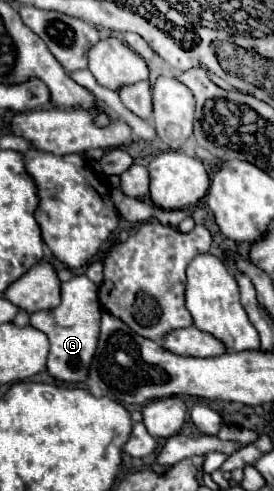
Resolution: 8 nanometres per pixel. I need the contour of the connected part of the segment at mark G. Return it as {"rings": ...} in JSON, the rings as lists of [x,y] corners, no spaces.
{"rings":[[[73,276],[61,284],[61,304],[57,308],[33,312],[29,316],[29,324],[41,330],[51,342],[47,370],[53,378],[69,384],[85,384],[89,380],[89,364],[97,350],[99,322],[101,306],[97,300],[97,286],[87,276]]]}

